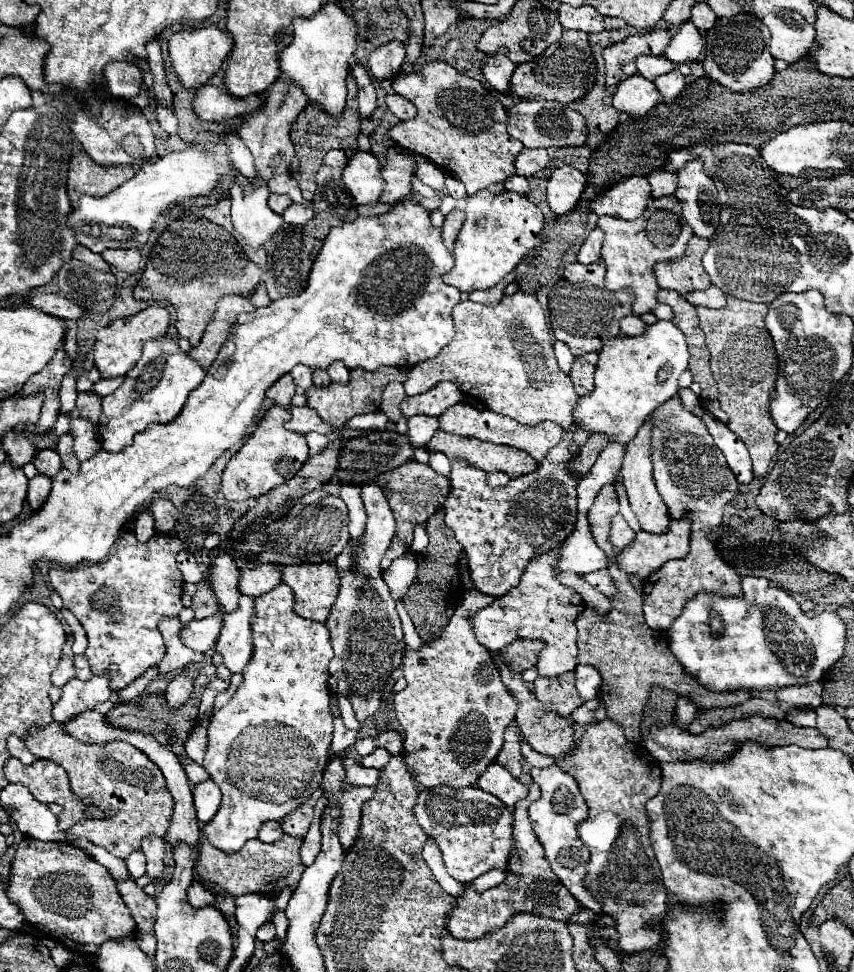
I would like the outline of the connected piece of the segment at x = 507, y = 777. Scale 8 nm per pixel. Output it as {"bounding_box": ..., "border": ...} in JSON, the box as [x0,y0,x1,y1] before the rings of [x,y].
{"bounding_box":[475,763,527,807],"border":[[[491,763],[481,775],[475,787],[499,797],[507,807],[513,807],[517,801],[527,797],[527,785],[515,779],[507,769],[497,763]]]}

